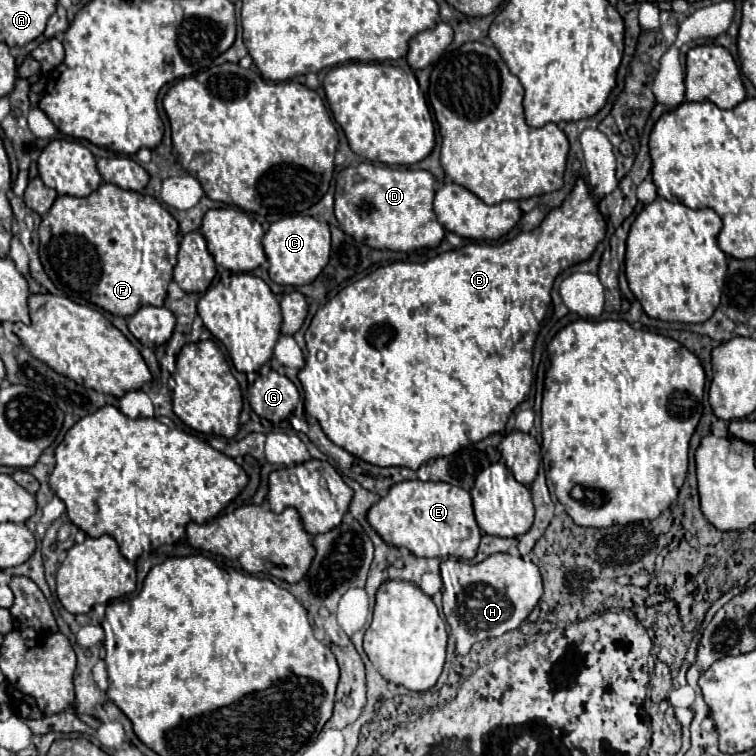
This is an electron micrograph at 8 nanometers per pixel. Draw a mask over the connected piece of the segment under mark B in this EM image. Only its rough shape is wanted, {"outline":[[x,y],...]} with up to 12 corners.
{"outline":[[582,177],[534,231],[390,263],[306,331],[332,443],[418,469],[504,431]]}

